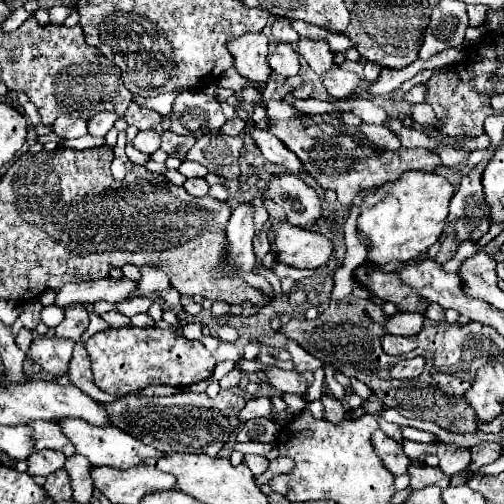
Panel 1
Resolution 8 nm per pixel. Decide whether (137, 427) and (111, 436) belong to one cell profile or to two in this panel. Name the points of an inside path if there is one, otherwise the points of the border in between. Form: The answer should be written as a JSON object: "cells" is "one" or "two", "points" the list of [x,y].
{"cells":"two","points":[[111,424],[129,433],[138,441],[151,445],[164,455]]}

